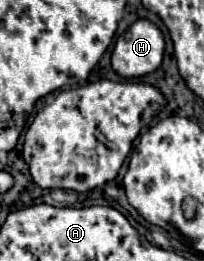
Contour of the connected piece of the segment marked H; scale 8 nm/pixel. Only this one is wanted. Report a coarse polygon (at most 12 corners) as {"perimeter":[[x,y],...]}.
{"perimeter":[[137,20],[117,38],[111,66],[139,78],[161,66],[163,32]]}

